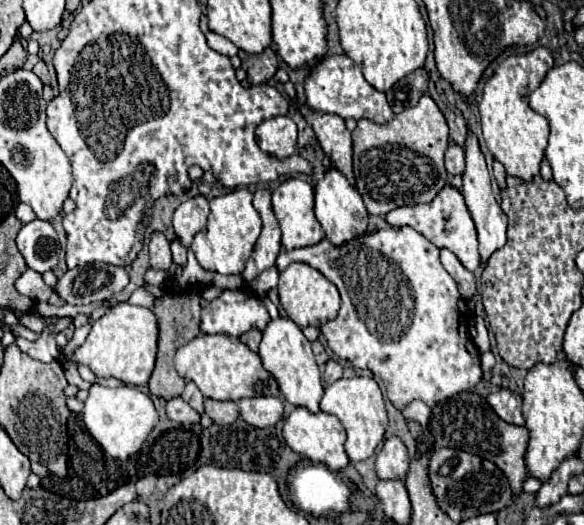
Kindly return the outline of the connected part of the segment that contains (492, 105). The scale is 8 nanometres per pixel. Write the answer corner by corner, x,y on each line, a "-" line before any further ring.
545,46
535,48
529,54
511,54
497,64
479,102
481,128
489,152
505,166
507,174
523,180
531,180
539,174
539,164
549,138
549,122
545,116
531,110
529,94
545,80
545,74
553,66
553,56

